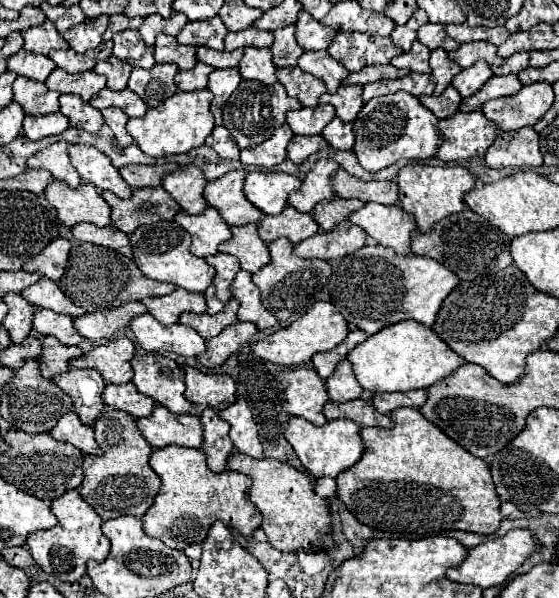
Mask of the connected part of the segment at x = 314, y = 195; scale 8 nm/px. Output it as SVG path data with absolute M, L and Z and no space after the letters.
M319 159L313 171L307 173L299 191L289 195L289 205L301 213L311 213L317 203L331 201L335 197L331 187L331 177L337 173L339 165L333 159Z

